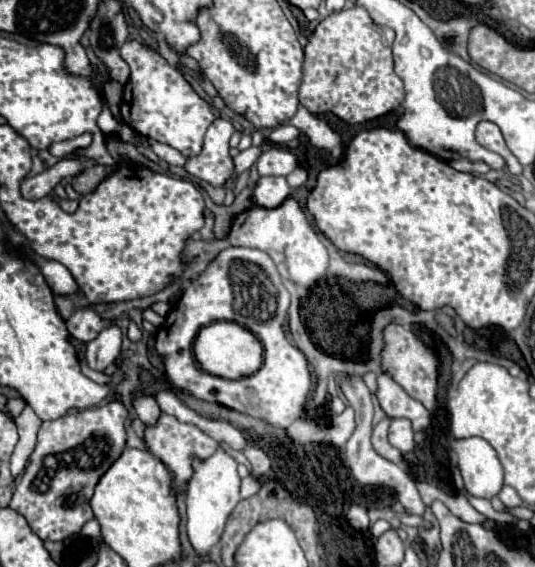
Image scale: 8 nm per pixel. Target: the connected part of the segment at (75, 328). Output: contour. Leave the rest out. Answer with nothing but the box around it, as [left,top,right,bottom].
[67,308,111,342]

